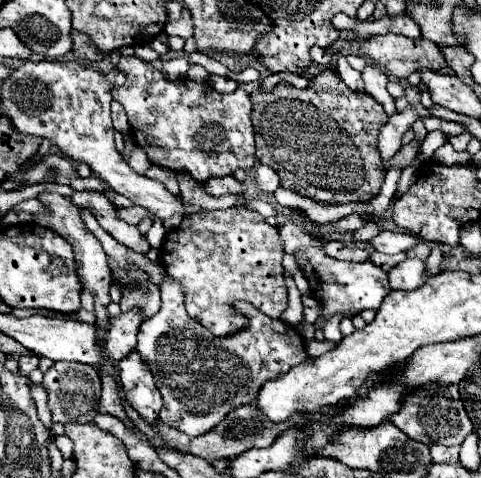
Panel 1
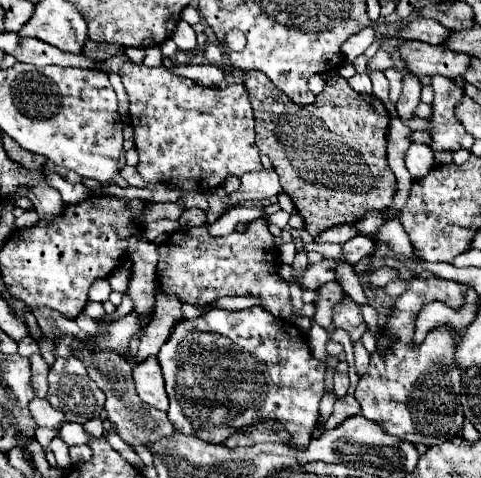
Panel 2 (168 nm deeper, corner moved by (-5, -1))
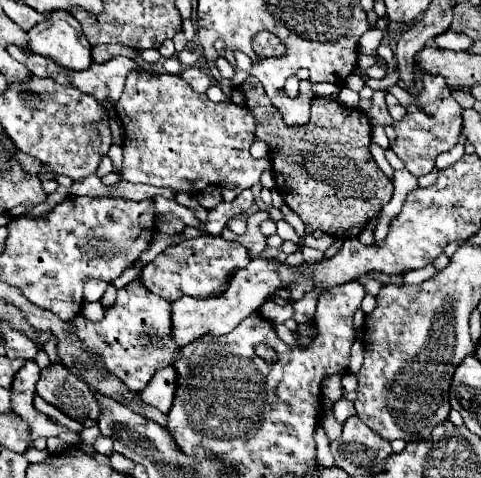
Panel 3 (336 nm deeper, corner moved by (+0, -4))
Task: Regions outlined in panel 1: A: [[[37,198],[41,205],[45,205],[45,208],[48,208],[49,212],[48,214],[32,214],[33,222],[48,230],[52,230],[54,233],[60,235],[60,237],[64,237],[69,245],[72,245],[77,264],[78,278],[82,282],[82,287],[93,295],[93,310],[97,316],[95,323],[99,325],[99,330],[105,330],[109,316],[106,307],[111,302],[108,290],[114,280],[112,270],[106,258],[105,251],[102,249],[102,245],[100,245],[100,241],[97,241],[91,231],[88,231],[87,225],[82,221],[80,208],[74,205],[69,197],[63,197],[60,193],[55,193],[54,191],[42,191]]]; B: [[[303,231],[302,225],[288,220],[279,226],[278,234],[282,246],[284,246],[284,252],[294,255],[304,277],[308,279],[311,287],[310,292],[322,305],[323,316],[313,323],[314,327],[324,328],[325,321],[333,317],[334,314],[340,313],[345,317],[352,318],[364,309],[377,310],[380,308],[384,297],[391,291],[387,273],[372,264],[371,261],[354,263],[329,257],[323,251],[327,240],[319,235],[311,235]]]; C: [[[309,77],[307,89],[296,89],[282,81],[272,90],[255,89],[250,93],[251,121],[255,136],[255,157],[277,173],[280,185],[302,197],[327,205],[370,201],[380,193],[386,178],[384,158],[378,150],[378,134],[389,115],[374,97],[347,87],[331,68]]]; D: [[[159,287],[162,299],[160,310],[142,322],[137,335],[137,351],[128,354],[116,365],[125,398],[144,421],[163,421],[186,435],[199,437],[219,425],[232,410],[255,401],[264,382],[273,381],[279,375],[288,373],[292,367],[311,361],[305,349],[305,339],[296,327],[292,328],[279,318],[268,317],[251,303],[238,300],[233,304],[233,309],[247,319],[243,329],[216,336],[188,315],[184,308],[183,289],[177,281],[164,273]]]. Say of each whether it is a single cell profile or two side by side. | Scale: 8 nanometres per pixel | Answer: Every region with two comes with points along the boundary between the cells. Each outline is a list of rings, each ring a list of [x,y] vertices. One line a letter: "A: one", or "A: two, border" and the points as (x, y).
A: one
B: one
C: one
D: two, border (137, 349), (137, 352), (151, 372), (160, 393), (162, 404), (158, 413), (159, 419)

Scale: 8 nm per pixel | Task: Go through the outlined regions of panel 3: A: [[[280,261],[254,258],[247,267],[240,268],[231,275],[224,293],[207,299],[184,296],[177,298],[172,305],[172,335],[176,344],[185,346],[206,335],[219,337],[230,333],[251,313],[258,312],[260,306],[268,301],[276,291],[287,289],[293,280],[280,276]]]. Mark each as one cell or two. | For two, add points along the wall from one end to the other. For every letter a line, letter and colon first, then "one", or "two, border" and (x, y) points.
A: one

